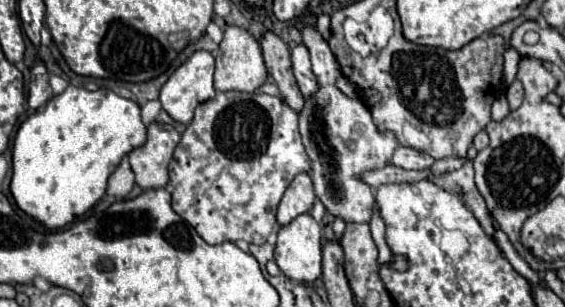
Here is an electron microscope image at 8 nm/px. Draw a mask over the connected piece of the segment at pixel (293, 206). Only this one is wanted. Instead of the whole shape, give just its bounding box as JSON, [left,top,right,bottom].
[278,173,316,227]

